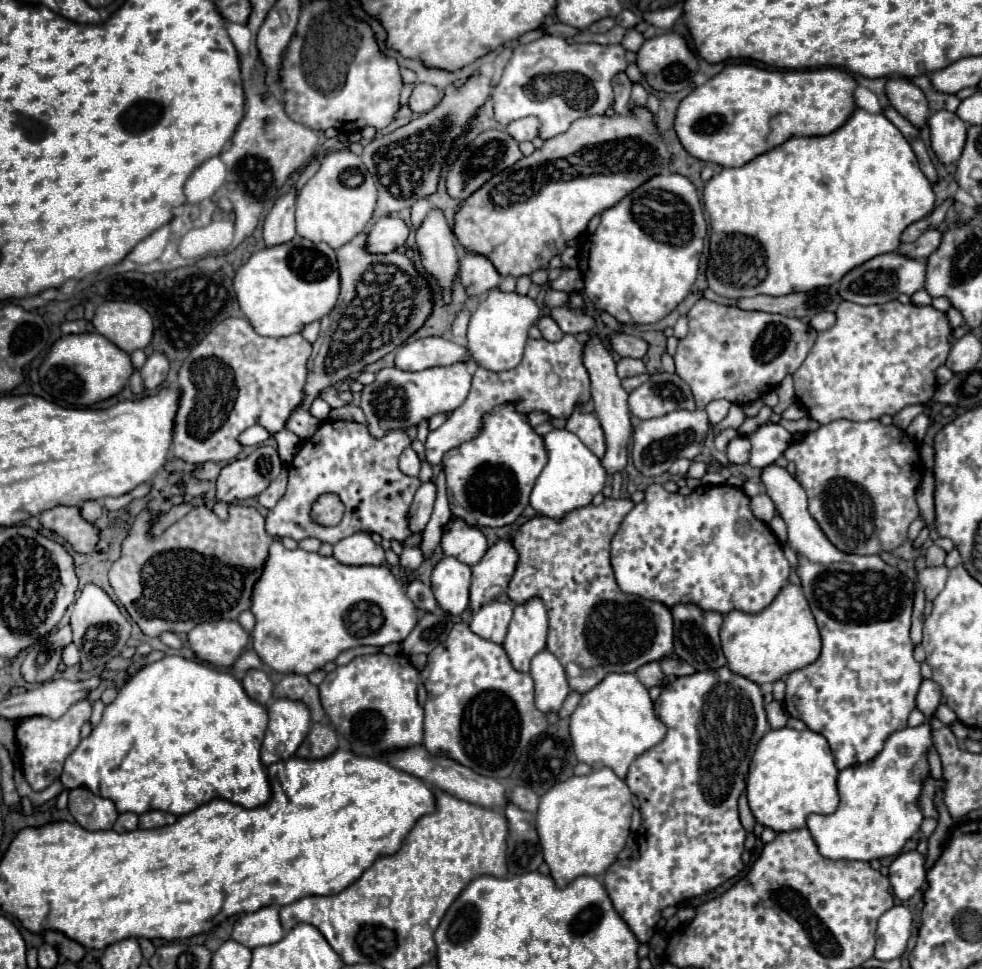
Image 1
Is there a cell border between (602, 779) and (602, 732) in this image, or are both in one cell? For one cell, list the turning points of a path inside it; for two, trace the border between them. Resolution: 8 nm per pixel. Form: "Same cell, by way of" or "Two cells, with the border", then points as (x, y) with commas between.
Two cells, with the border (592, 771), (597, 771), (598, 769), (609, 767), (613, 769), (613, 772), (615, 772), (615, 774), (617, 774), (619, 778), (625, 779)

